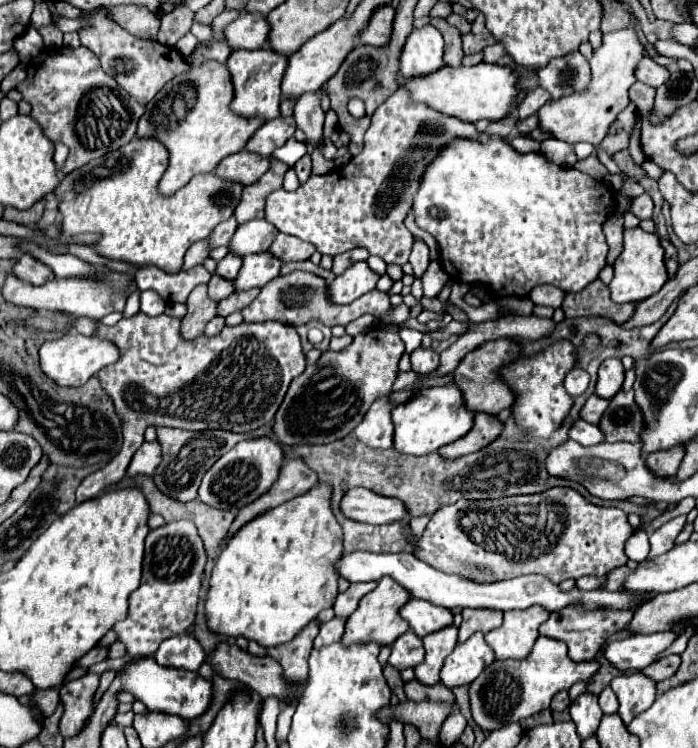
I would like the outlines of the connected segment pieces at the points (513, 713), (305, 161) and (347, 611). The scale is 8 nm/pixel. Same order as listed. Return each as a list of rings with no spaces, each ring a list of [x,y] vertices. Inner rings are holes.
[[[539,636],[527,658],[523,658],[523,660],[495,660],[491,666],[487,666],[479,674],[479,678],[475,678],[469,684],[469,700],[471,700],[473,720],[477,722],[479,728],[491,732],[491,730],[501,728],[505,724],[529,718],[529,716],[549,708],[553,694],[557,694],[559,690],[569,690],[579,680],[589,680],[597,670],[599,670],[597,660],[573,662],[567,656],[565,642]],[[493,668],[505,670],[505,674],[503,674],[505,684],[503,686],[499,682],[495,684],[497,674],[493,672]]]
[[[305,154],[305,156],[295,164],[295,172],[297,172],[297,176],[299,176],[299,182],[305,184],[307,178],[311,176],[311,156],[309,156],[309,154]]]
[[[355,582],[355,584],[351,584],[345,592],[339,592],[339,596],[337,596],[335,604],[333,604],[335,616],[337,616],[337,618],[349,618],[349,616],[355,612],[359,600],[361,600],[367,592],[371,592],[373,588],[375,588],[375,582]]]

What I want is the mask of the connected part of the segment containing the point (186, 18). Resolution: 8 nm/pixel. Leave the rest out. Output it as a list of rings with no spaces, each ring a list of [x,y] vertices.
[[[177,6],[173,12],[165,14],[161,18],[161,28],[159,28],[157,42],[165,44],[165,46],[175,46],[175,42],[191,30],[193,14],[195,12],[189,10],[187,6]]]

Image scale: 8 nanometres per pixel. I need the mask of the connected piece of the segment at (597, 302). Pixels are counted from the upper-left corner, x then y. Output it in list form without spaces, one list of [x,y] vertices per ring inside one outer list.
[[[593,280],[589,286],[585,286],[581,292],[567,292],[563,298],[563,312],[567,318],[573,316],[607,316],[619,324],[627,322],[633,316],[635,302],[629,302],[625,306],[615,304],[609,298],[609,288],[601,280]]]

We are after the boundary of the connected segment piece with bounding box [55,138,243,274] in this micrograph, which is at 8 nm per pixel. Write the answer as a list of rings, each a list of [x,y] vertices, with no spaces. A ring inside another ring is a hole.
[[[133,138],[123,148],[109,152],[101,158],[95,158],[93,162],[85,164],[81,170],[75,170],[73,174],[63,176],[59,182],[55,196],[57,196],[57,210],[61,214],[61,234],[65,240],[71,240],[77,234],[95,232],[101,234],[101,238],[93,244],[93,250],[109,260],[121,260],[129,262],[133,266],[157,266],[169,274],[179,272],[183,266],[183,256],[187,248],[207,238],[213,228],[233,214],[235,206],[241,200],[241,184],[221,180],[213,174],[199,174],[195,176],[185,188],[175,192],[173,196],[165,198],[157,194],[157,182],[161,180],[163,172],[167,170],[167,150],[163,144],[159,144],[153,138]]]

